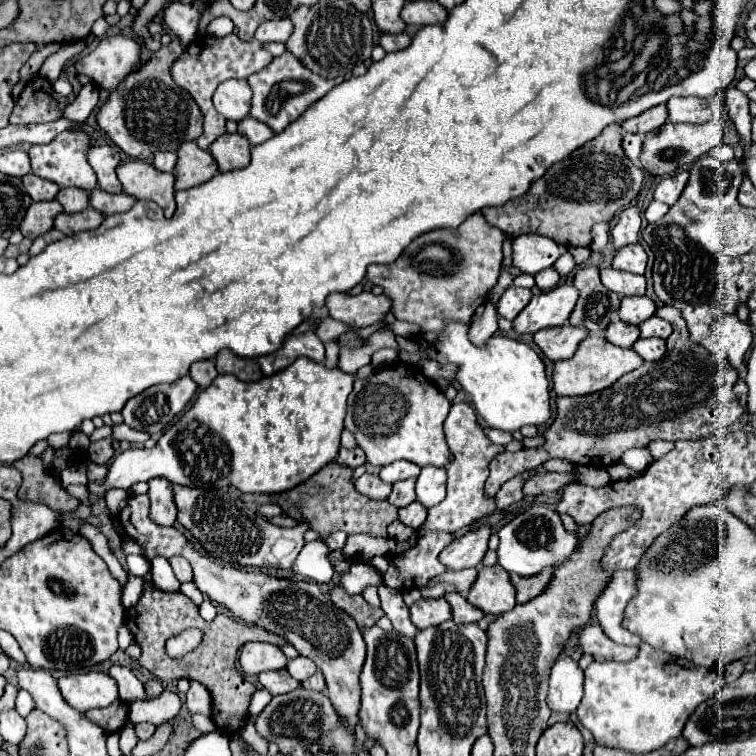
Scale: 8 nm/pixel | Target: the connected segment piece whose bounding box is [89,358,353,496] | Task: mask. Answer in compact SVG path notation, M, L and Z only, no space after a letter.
M295 360L289 368L269 376L269 378L261 378L257 382L241 382L237 380L235 376L231 374L221 374L217 376L217 380L213 380L213 384L205 390L201 390L201 394L197 396L195 404L181 416L179 422L175 422L159 440L157 444L147 450L147 448L129 448L125 452L121 452L117 456L117 460L113 460L109 472L107 472L107 478L105 478L105 484L89 484L89 492L91 494L99 494L103 496L107 488L131 488L133 484L141 482L141 480L151 480L151 478L167 478L169 482L173 484L181 484L181 486L191 486L191 488L217 488L217 490L225 490L227 486L237 486L241 492L253 492L253 494L279 494L279 492L287 492L289 488L295 488L297 484L303 484L305 480L309 480L309 476L317 474L321 468L325 468L327 464L331 464L337 454L339 454L339 436L343 432L343 418L345 418L345 410L347 410L347 396L353 388L353 376L345 374L343 370L339 368L333 368L329 370L325 364L319 364L319 362L313 362L313 360Z

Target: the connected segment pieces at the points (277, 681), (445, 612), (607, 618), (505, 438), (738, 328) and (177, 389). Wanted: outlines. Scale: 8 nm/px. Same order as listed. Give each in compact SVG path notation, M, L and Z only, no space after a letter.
M285 668L283 670L275 670L275 672L261 672L259 674L259 682L273 696L293 692L293 690L297 690L301 686L301 682L293 680L293 676L289 676L289 672Z
M421 598L409 608L409 612L411 612L411 622L417 626L417 630L439 626L453 616L453 610L449 608L449 602L445 598L437 598L437 600Z
M617 570L611 580L607 582L603 594L597 598L597 618L599 624L605 628L605 634L615 640L617 644L638 647L643 640L637 634L621 628L623 610L631 596L637 594L637 570Z
M483 428L483 432L487 432L487 436L489 436L495 444L501 444L501 446L505 446L505 444L509 444L509 442L513 440L513 436L511 436L509 432L493 430L493 428Z
M723 316L721 320L715 320L711 324L713 336L719 336L719 340L725 342L725 348L729 363L739 374L739 380L733 386L733 394L737 398L747 394L747 384L745 384L745 372L747 366L745 354L749 350L753 336L748 324L743 324L737 316Z
M183 376L171 384L151 386L125 404L121 412L125 424L147 434L161 434L173 424L175 416L185 410L195 390L197 384L191 376Z

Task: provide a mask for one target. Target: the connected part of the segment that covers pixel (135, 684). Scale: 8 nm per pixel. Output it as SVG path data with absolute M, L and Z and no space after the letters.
M113 664L109 668L109 676L117 680L119 684L119 698L121 700L145 700L145 690L143 690L143 684L137 680L137 676L125 668L125 666L117 666Z

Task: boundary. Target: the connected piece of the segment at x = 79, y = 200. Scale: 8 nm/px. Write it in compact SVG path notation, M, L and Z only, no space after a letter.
M61 188L55 200L63 206L65 212L83 212L89 208L89 192L81 188Z

